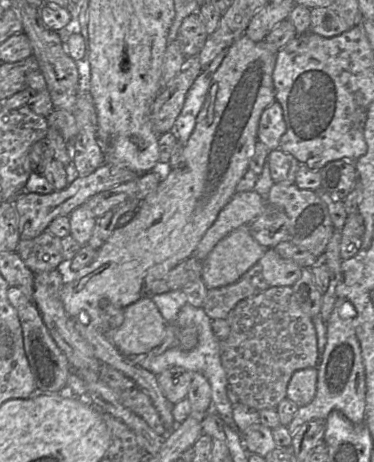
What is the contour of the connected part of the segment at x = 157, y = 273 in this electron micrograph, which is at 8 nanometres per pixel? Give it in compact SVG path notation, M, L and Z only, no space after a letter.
M243 34L228 49L214 73L205 102L196 118L195 128L184 146L185 167L162 170L158 187L144 200L134 219L126 226L116 228L107 242L97 250L94 260L69 277L60 290L60 298L68 316L76 323L82 313L87 313L90 324L107 332L107 315L101 301L125 309L144 296L149 295L149 286L162 279L173 268L195 255L195 251L220 211L236 193L236 186L249 169L249 160L256 142L262 112L275 101L273 70L276 52L267 48L264 40L255 42Z

